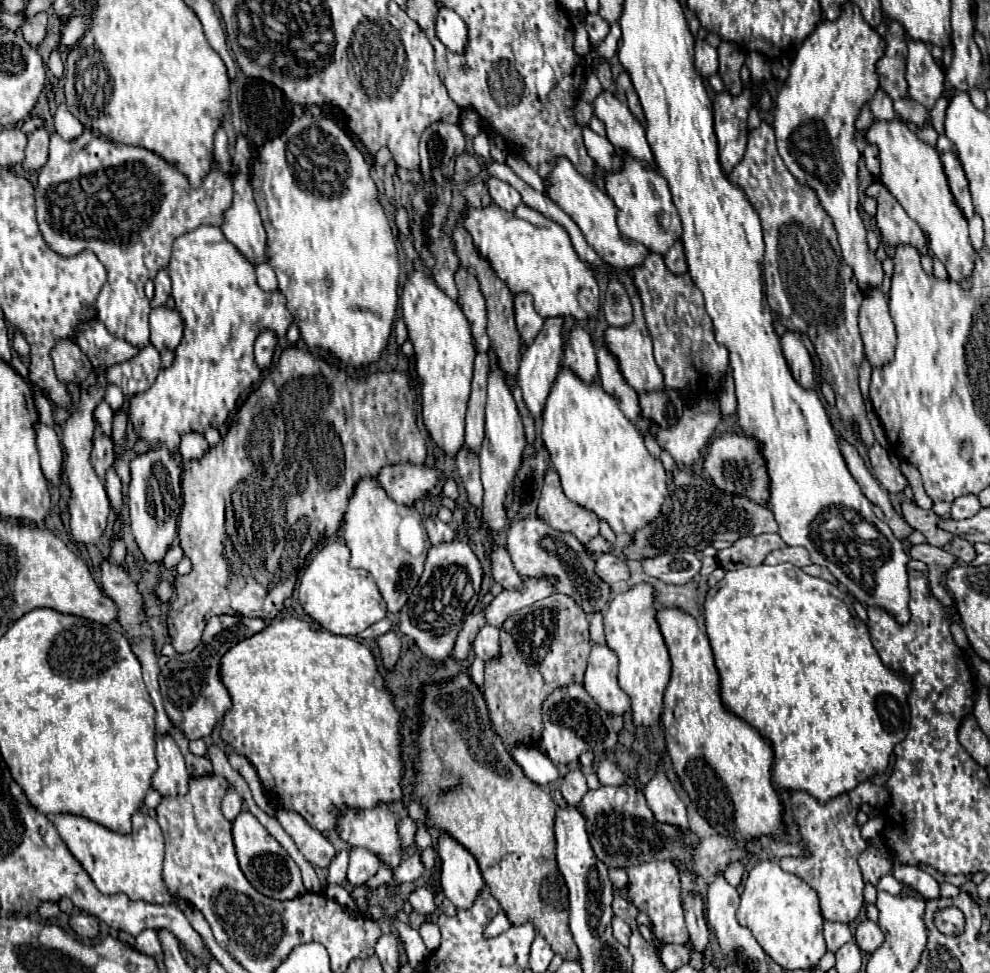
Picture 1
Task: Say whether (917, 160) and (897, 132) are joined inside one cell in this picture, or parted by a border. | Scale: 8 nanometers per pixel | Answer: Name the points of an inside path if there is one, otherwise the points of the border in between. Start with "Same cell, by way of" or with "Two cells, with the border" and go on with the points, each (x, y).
Same cell, by way of (911, 153)

